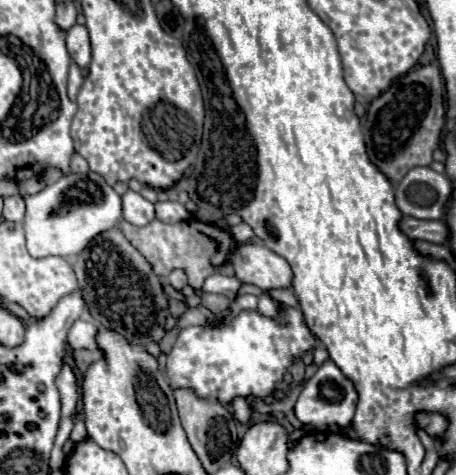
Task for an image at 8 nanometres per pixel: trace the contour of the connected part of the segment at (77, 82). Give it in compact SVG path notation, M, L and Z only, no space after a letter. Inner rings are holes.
M70 62L70 72L68 72L68 96L70 96L70 100L76 100L82 82L84 82L82 70L74 62Z

